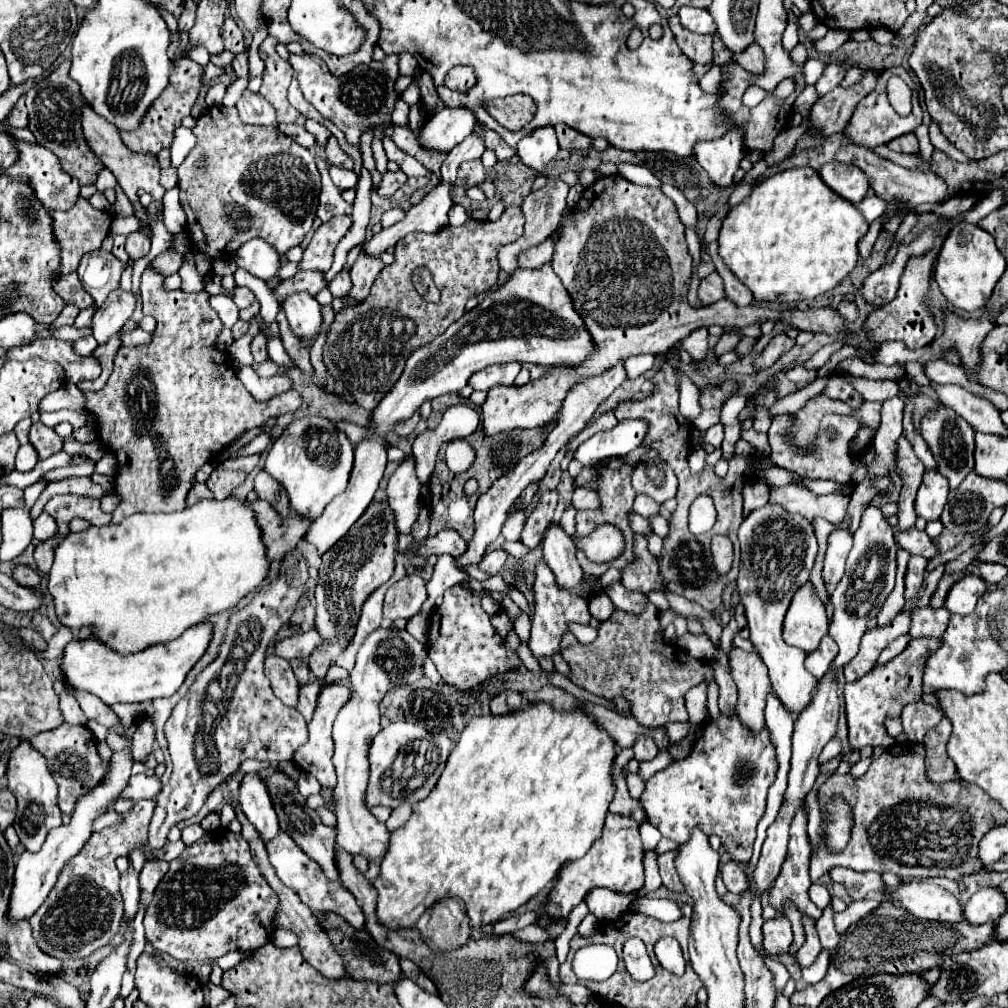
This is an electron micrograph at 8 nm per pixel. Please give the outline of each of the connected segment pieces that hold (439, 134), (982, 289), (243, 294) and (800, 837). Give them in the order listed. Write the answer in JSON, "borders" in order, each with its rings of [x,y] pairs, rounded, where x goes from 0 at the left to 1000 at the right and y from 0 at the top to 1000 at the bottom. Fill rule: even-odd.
{"borders":[[[[440,107],[427,115],[417,129],[417,141],[425,149],[444,151],[470,131],[474,119],[464,107]]],[[[954,220],[942,228],[940,236],[935,242],[935,248],[927,264],[927,278],[931,280],[933,290],[938,294],[938,298],[944,304],[958,310],[968,310],[976,306],[988,280],[994,276],[996,268],[998,268],[998,258],[988,246],[986,236],[972,224]]],[[[235,285],[231,298],[236,305],[244,306],[250,303],[253,293],[244,285]]],[[[792,802],[788,812],[786,812],[786,817],[784,817],[784,833],[782,833],[782,847],[780,847],[780,853],[776,857],[776,865],[772,867],[770,875],[768,875],[768,881],[764,883],[764,897],[776,905],[776,895],[778,893],[786,893],[794,905],[806,909],[808,913],[812,913],[815,909],[815,903],[812,899],[808,899],[808,895],[802,893],[802,881],[804,881],[804,871],[802,871],[802,855],[804,855],[804,847],[806,847],[806,841],[804,841],[804,835],[802,835],[802,827],[800,827],[800,817],[802,817],[802,808],[800,808],[800,802]]]]}

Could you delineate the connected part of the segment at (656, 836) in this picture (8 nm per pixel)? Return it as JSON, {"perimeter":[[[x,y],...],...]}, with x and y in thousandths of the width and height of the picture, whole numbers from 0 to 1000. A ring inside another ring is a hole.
{"perimeter":[[[643,814],[637,816],[634,820],[634,825],[637,833],[637,838],[640,844],[649,843],[657,828],[651,820]]]}

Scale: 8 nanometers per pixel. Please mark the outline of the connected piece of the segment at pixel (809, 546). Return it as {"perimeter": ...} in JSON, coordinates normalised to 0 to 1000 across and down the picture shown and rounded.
{"perimeter":[[[760,500],[738,514],[732,526],[732,536],[736,542],[736,558],[730,579],[740,605],[744,635],[756,657],[762,661],[768,690],[786,710],[792,710],[806,696],[806,687],[812,675],[798,661],[800,649],[776,635],[776,617],[786,591],[802,577],[808,562],[808,554],[812,550],[808,522],[794,510],[782,510],[774,502]]]}

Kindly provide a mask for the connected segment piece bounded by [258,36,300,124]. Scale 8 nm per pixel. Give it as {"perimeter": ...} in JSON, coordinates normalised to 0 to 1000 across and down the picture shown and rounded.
{"perimeter":[[[268,36],[258,44],[258,52],[264,54],[264,60],[262,60],[262,71],[260,71],[260,87],[258,87],[258,93],[268,99],[268,103],[272,105],[274,109],[274,117],[278,117],[278,123],[280,121],[290,121],[298,115],[298,111],[286,101],[284,97],[284,91],[286,91],[286,85],[288,85],[288,79],[292,75],[292,69],[288,67],[286,62],[282,62],[272,46],[276,42],[272,42]]]}

